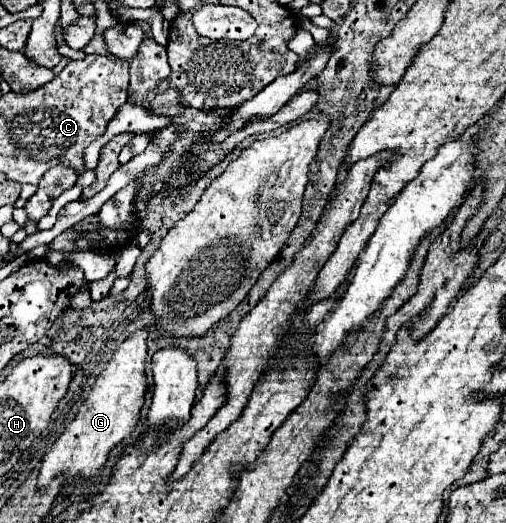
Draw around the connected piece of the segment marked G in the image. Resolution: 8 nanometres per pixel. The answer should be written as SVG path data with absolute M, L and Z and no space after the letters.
M138 329L126 341L118 345L106 369L96 377L86 401L78 409L74 421L64 429L64 433L56 439L52 449L42 459L42 469L38 475L38 487L44 489L56 475L64 475L66 481L78 481L80 477L98 475L112 447L122 443L122 439L130 437L138 423L138 413L144 405L146 393L146 339L148 331Z

